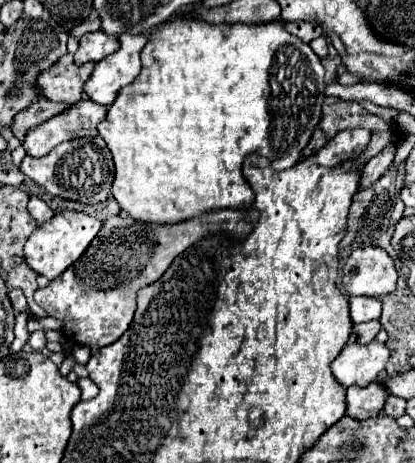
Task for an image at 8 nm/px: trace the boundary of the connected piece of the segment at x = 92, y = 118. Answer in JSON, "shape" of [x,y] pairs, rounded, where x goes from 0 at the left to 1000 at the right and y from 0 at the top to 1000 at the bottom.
{"shape":[[[198,214],[188,218],[188,227],[173,227],[154,244],[72,279],[53,317],[67,335],[101,339],[149,305],[183,296],[227,296],[236,292],[231,270],[255,253],[255,240],[260,231],[236,227],[217,214]]]}

